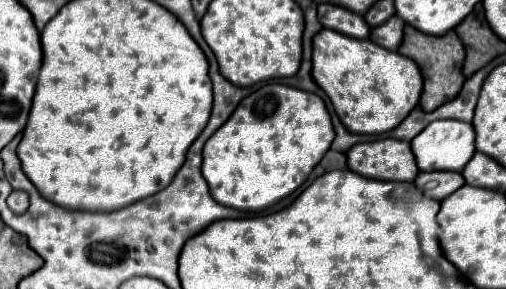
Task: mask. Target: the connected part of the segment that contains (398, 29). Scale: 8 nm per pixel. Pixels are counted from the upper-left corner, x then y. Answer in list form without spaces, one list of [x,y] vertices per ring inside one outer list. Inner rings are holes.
[[[390,17],[386,23],[378,25],[372,29],[370,33],[370,39],[384,47],[384,49],[390,49],[390,51],[396,51],[400,47],[400,41],[404,37],[404,21],[400,17]]]

